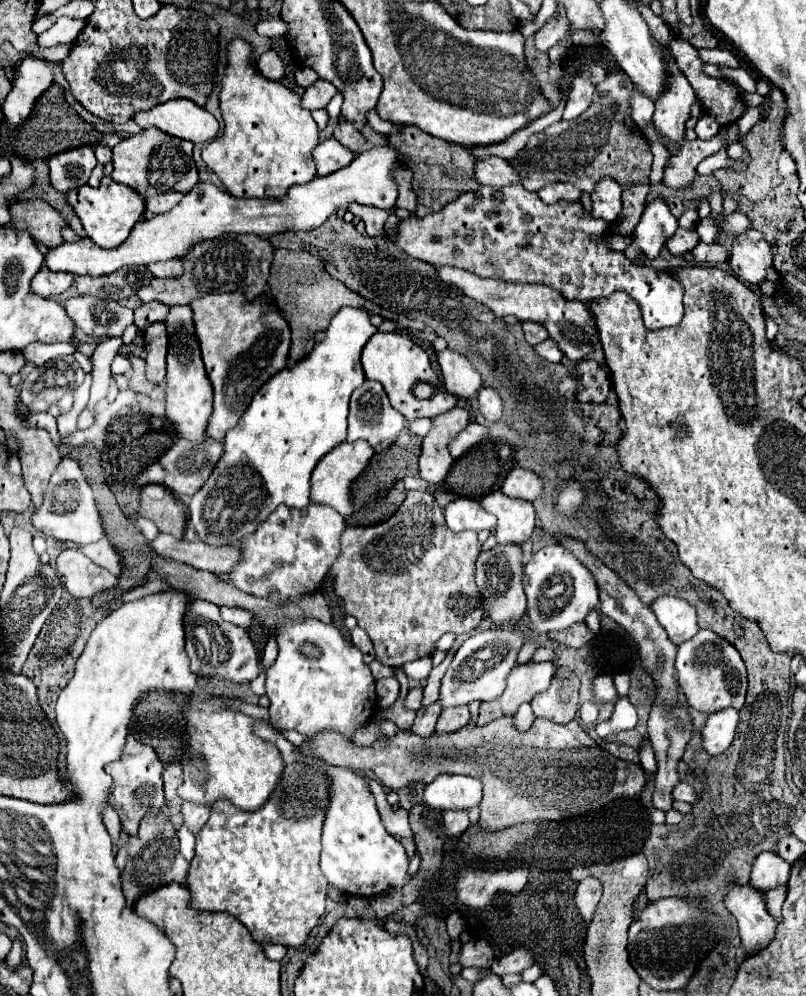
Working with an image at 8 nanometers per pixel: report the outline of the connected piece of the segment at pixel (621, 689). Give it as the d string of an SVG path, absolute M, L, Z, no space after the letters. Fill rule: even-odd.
M629 672L616 674L613 677L613 682L619 697L625 697L628 695L630 685Z

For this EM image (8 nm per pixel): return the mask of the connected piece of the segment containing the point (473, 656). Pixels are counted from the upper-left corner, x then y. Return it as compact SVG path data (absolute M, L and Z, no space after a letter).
M516 624L502 626L502 628L490 628L464 640L464 644L458 648L452 664L448 666L442 678L442 688L440 688L442 706L444 708L464 706L472 700L484 702L484 700L498 698L498 694L506 688L506 676L516 666L516 658L518 658L522 644L524 644L524 634L518 630Z

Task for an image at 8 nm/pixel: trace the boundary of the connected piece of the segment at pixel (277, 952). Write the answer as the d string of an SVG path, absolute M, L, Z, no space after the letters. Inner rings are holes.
M268 942L268 944L262 944L264 948L264 954L270 958L270 960L282 960L284 954L286 954L286 948L282 944L274 944L274 942Z

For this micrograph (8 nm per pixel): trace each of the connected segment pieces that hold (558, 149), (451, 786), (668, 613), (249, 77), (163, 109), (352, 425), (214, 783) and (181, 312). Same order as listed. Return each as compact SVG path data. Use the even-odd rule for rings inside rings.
M612 72L596 86L592 106L574 120L560 120L532 136L512 164L522 168L522 186L538 192L550 182L570 182L582 192L594 192L602 178L614 178L624 190L634 184L648 184L652 154L650 142L634 128L630 98L634 84L624 72Z
M442 774L424 788L424 804L430 808L472 808L482 800L482 782L470 776Z
M658 596L650 608L676 646L690 640L698 632L694 606L690 606L686 600L674 596Z
M232 40L228 46L228 68L222 78L220 110L224 118L224 132L218 140L210 142L202 160L220 178L226 192L234 198L280 198L286 196L288 188L294 184L306 184L316 178L316 162L312 150L318 146L318 128L310 112L300 106L300 96L282 86L280 82L270 82L258 74L256 66L250 62L252 48L244 40Z
M180 98L158 104L152 110L138 112L134 116L134 122L142 130L158 128L170 136L190 140L194 144L214 140L220 128L218 120L210 112L206 112L190 100Z
M366 380L352 392L350 398L350 414L348 414L348 442L366 440L374 448L374 452L382 452L390 446L404 428L404 416L390 406L390 400L382 388L382 384Z
M198 676L198 688L190 692L188 702L182 708L186 720L188 750L182 748L182 784L178 796L194 804L214 804L220 798L228 798L242 810L260 808L272 788L278 784L284 760L280 750L256 736L252 716L226 708L230 696L210 684L210 676Z
M170 306L168 316L164 318L168 330L168 356L166 356L166 418L174 424L176 432L190 440L204 440L206 424L212 412L212 388L206 380L206 370L200 356L200 344L194 330L192 308L190 306Z

